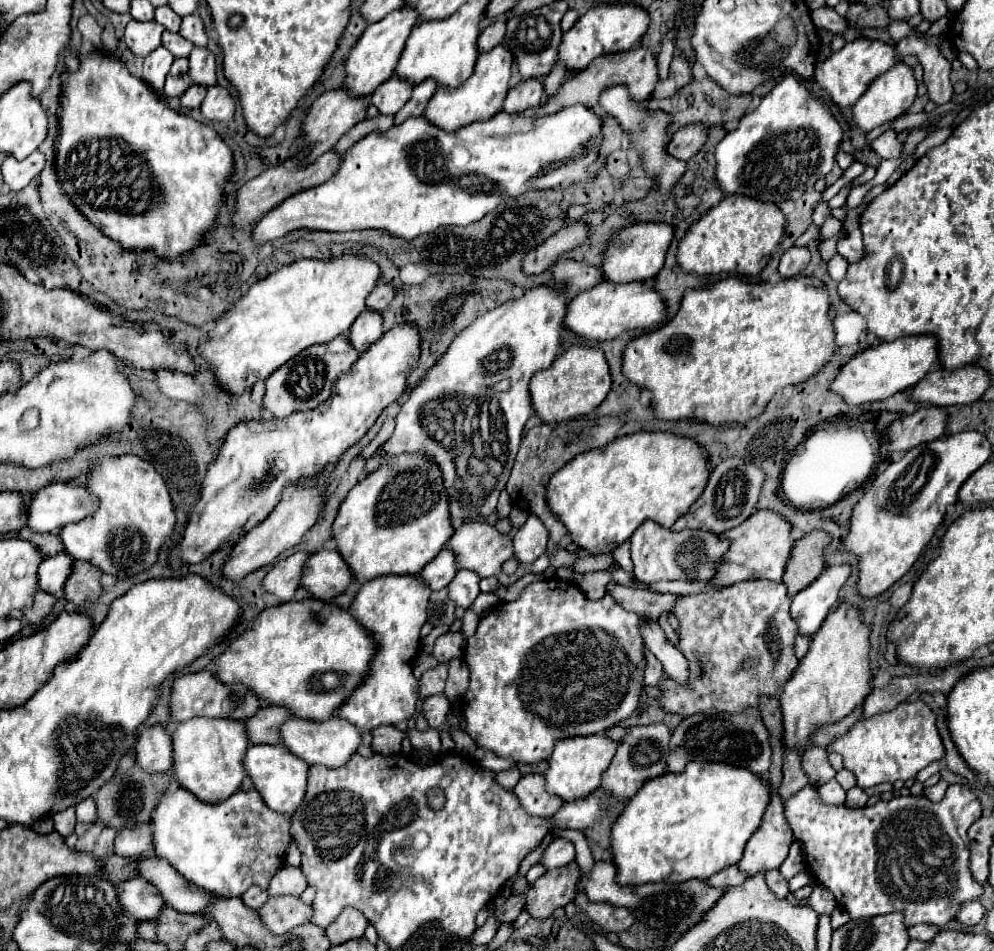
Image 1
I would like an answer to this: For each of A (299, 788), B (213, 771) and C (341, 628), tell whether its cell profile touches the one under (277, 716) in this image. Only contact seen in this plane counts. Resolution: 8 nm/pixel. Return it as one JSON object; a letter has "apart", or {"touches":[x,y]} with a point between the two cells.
{"A":{"touches":[265,743]},"B":{"touches":[245,733]},"C":{"touches":[281,706]}}

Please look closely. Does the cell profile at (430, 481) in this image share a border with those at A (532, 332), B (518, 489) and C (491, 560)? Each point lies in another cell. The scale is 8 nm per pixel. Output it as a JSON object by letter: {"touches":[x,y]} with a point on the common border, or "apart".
{"A":{"touches":[439,473]},"B":"apart","C":{"touches":[449,538]}}

